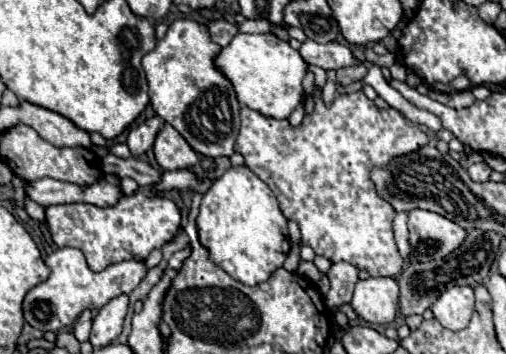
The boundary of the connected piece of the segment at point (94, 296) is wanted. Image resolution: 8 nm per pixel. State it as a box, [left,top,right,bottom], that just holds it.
[24,248,146,332]

